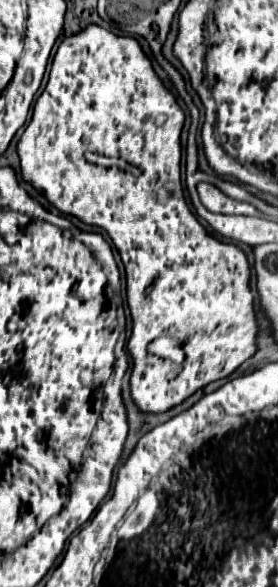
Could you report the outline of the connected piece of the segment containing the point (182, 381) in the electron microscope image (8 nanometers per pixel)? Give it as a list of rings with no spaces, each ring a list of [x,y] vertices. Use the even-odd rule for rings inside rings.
[[[90,24],[82,32],[64,38],[58,46],[48,84],[36,100],[32,122],[18,144],[24,180],[42,190],[50,204],[60,212],[108,230],[122,256],[126,268],[126,296],[134,322],[132,336],[128,340],[128,352],[134,358],[130,392],[142,412],[166,412],[168,408],[184,402],[198,388],[230,376],[256,352],[258,326],[252,292],[248,288],[248,260],[238,246],[212,238],[192,216],[184,200],[180,184],[182,124],[184,112],[176,104],[172,92],[164,88],[152,70],[152,64],[140,44],[130,36],[116,36],[106,28]],[[86,152],[134,162],[132,166],[140,170],[140,176],[126,174],[118,168],[100,168],[90,164],[84,160]],[[164,332],[182,340],[182,348],[186,352],[184,364],[176,366],[148,352],[148,344]],[[170,368],[176,370],[176,378],[172,380],[166,378]]]

